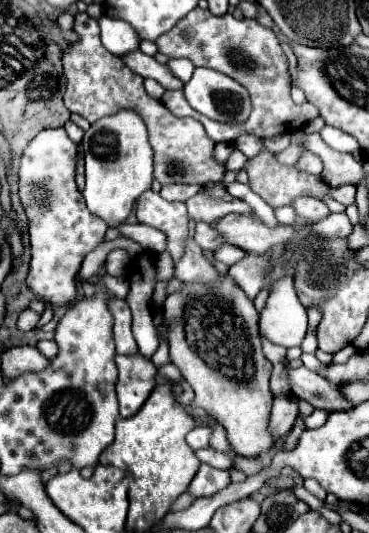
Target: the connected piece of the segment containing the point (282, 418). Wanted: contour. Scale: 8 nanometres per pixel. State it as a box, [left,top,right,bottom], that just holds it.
[270,393,298,441]

